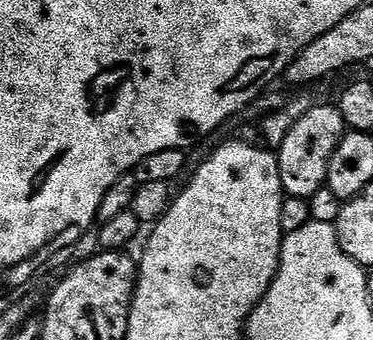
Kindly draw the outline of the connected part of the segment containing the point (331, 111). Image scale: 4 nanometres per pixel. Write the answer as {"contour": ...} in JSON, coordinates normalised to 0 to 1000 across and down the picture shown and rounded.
{"contour":[[[845,303],[842,315],[772,382],[772,406],[740,441],[751,488],[751,535],[767,576],[818,576],[828,582],[847,559],[874,550],[879,524],[879,476],[890,476],[890,453],[901,429],[928,397],[933,379],[912,324],[893,306]]]}

